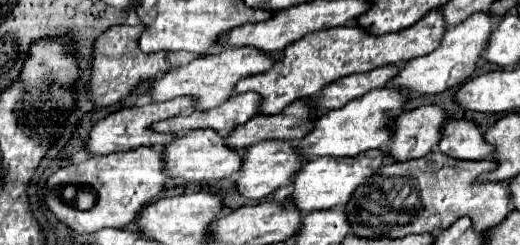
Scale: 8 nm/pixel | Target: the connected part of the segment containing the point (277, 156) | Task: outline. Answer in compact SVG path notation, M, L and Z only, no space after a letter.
M276 140L258 142L246 148L242 156L242 168L240 168L236 186L242 196L262 200L262 198L268 198L276 188L292 184L292 174L296 174L300 166L304 166L304 162L296 158L296 150L292 150L292 142L276 142Z

